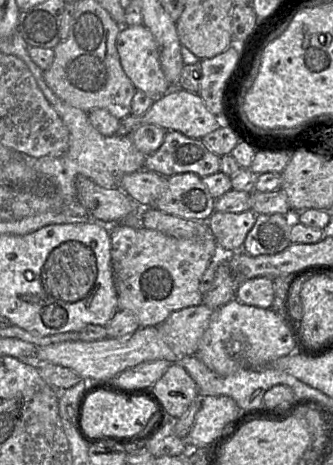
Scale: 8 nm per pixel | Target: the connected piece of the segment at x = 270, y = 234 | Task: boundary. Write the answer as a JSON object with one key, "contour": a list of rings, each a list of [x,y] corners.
{"contour":[[[257,214],[241,251],[251,256],[277,254],[290,244],[292,216],[281,214]]]}

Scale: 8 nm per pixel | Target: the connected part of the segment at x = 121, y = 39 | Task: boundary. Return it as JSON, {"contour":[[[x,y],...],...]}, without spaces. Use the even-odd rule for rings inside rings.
{"contour":[[[143,24],[121,26],[116,39],[121,66],[136,89],[152,98],[170,90],[162,71],[156,41]]]}

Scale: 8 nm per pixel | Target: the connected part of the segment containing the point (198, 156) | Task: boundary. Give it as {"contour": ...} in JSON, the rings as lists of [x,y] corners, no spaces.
{"contour":[[[168,130],[161,146],[146,156],[143,169],[166,178],[186,172],[205,177],[220,172],[220,156],[211,152],[201,139]]]}

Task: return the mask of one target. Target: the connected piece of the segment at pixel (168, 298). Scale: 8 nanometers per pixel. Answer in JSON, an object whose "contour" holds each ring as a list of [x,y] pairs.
{"contour":[[[116,225],[110,239],[118,309],[131,312],[140,327],[158,326],[172,312],[202,303],[201,277],[210,261],[221,253],[215,238],[192,242],[145,227]]]}

